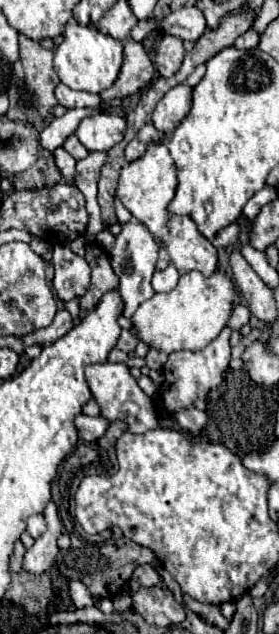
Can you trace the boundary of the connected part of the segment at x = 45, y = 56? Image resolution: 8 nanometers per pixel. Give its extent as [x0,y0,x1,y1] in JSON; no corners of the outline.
[19,33,59,117]

